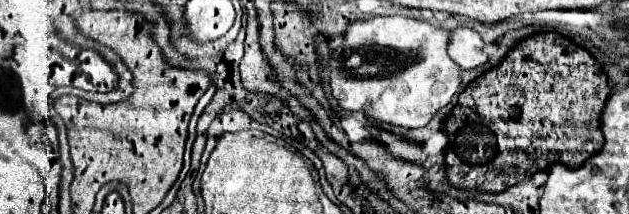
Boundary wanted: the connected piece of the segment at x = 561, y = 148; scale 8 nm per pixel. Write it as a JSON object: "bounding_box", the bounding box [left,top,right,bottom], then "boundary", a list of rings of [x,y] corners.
{"bounding_box":[444,31,610,193],"boundary":[[[552,31],[552,33],[538,33],[534,37],[524,39],[522,43],[518,43],[504,57],[504,61],[498,67],[494,67],[488,73],[480,75],[476,81],[472,81],[466,87],[464,93],[460,93],[458,105],[454,107],[454,111],[450,113],[450,117],[446,119],[446,131],[450,135],[450,143],[446,145],[446,151],[444,151],[446,153],[446,175],[448,175],[448,181],[452,185],[456,185],[456,187],[466,187],[466,189],[468,187],[480,187],[480,189],[490,191],[490,193],[500,193],[500,191],[504,191],[504,189],[508,189],[508,187],[524,181],[526,177],[534,175],[536,171],[544,171],[544,169],[552,167],[554,163],[562,163],[562,165],[572,167],[572,169],[580,167],[590,155],[598,153],[600,147],[604,145],[604,135],[600,131],[600,125],[602,125],[602,119],[600,117],[602,117],[602,109],[606,105],[608,95],[610,95],[610,85],[608,85],[608,77],[606,77],[602,65],[586,49],[582,49],[580,45],[576,45],[574,41],[570,41],[568,37]]]}

